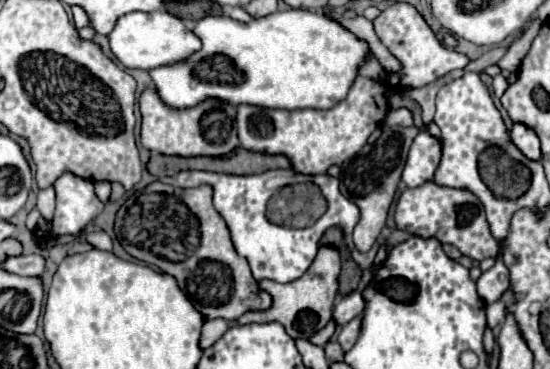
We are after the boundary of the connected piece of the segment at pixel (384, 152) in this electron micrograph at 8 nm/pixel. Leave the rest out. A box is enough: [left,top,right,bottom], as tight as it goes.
[340,127,418,253]

